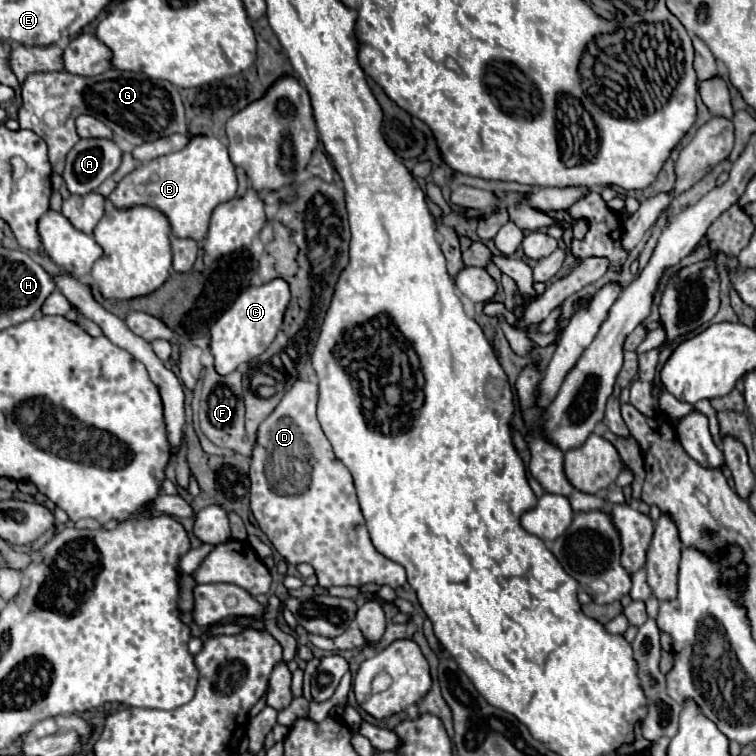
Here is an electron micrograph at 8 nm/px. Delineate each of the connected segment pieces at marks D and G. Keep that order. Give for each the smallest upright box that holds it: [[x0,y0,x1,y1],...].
[[250,380,406,588],[18,70,188,174]]

